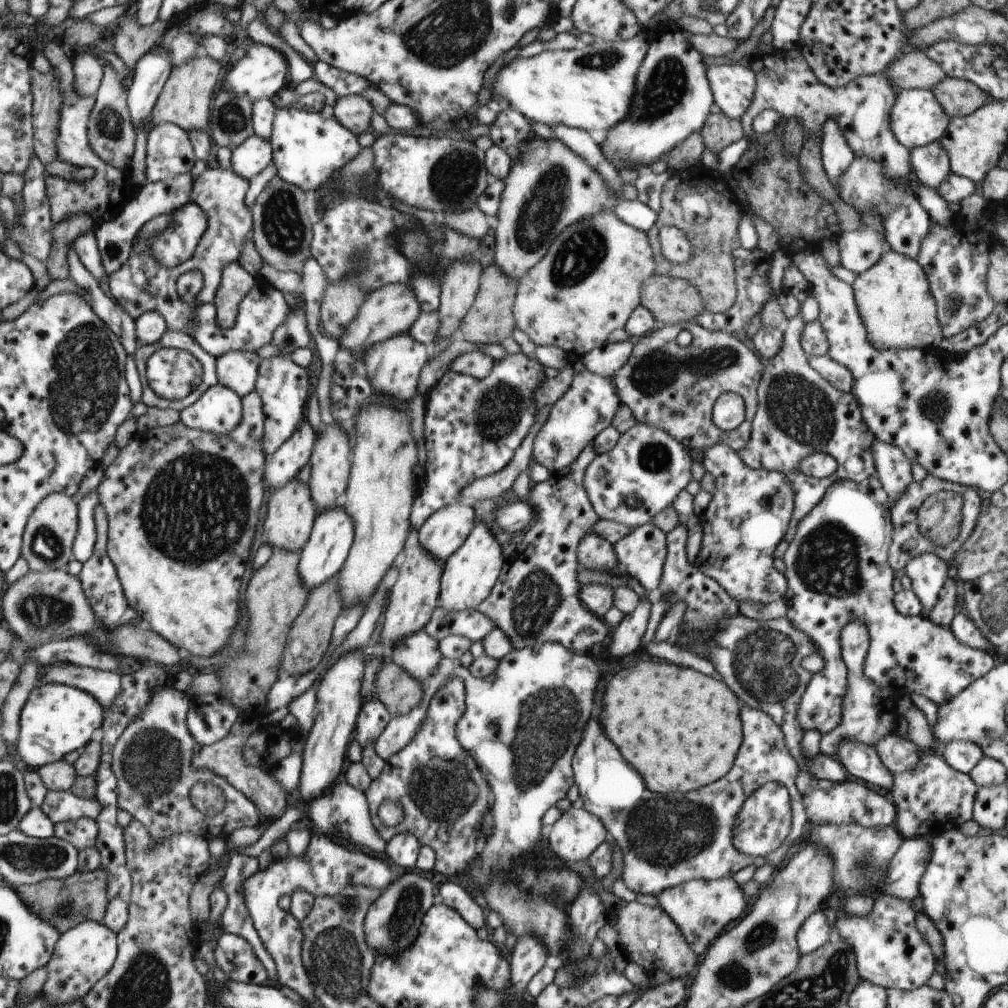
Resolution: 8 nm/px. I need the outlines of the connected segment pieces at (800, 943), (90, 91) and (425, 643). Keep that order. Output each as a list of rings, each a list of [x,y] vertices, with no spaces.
[[[819,910],[813,912],[799,928],[797,932],[797,950],[801,956],[811,954],[819,946],[823,946],[827,940],[833,940],[833,932],[827,926],[827,916]]]
[[[79,54],[71,56],[73,62],[73,88],[77,96],[95,96],[99,92],[101,80],[103,80],[103,68],[99,66],[95,54]]]
[[[425,630],[405,638],[401,644],[393,648],[393,652],[387,654],[389,662],[401,666],[411,678],[415,678],[421,684],[437,672],[437,666],[443,658],[439,652],[439,642]]]

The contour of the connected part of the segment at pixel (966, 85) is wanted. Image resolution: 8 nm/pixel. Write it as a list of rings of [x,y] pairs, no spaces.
[[[943,78],[939,84],[931,88],[935,100],[943,108],[943,112],[951,118],[965,118],[979,110],[987,100],[987,92],[977,88],[973,82],[957,80],[957,78]]]

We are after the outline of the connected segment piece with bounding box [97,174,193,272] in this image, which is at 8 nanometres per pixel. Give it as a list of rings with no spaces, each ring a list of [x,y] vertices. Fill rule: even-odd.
[[[181,174],[181,176],[161,180],[161,182],[155,182],[155,184],[145,184],[141,190],[137,190],[133,200],[123,206],[123,212],[117,214],[117,218],[97,226],[97,242],[101,246],[101,254],[105,256],[105,270],[117,272],[127,262],[131,248],[133,248],[133,242],[135,242],[141,226],[147,224],[149,220],[161,216],[161,214],[171,214],[171,212],[183,208],[189,202],[191,188],[193,188],[191,174]]]

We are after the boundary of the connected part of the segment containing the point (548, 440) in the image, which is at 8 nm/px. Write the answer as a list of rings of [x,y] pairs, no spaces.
[[[577,366],[577,374],[573,376],[567,392],[549,408],[549,416],[533,440],[533,460],[549,472],[561,472],[577,460],[581,450],[591,444],[601,430],[611,424],[619,404],[621,400],[609,378]]]

